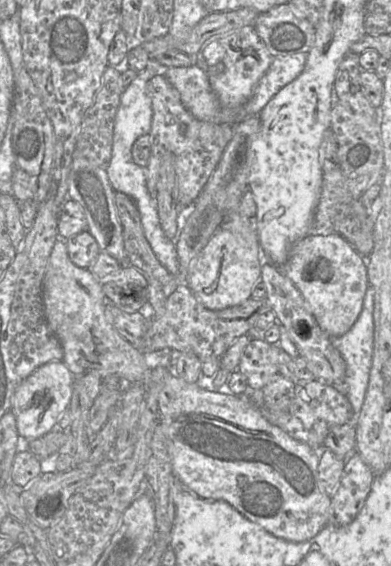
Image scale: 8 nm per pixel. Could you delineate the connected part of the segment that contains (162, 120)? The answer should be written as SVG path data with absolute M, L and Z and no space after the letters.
M156 75L147 83L147 91L152 99L153 117L149 132L151 136L151 153L146 166L146 185L152 197L156 197L156 185L159 179L162 156L165 152L173 154L177 177L177 199L181 208L190 208L200 196L203 188L219 164L222 155L234 134L234 125L216 124L196 119L183 105L179 92L164 75Z

